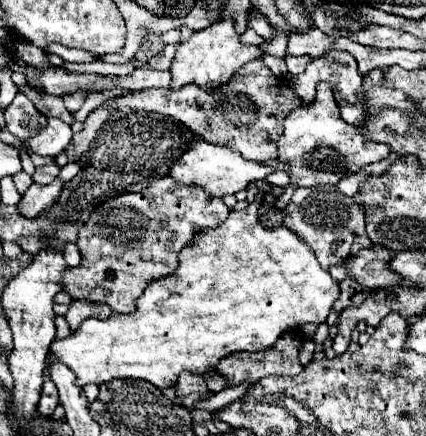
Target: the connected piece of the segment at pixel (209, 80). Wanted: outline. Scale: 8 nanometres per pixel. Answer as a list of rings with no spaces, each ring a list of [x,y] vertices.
[[[225,17],[215,21],[213,25],[195,31],[189,41],[179,43],[177,51],[175,51],[175,59],[171,65],[171,75],[173,75],[173,85],[171,89],[179,89],[187,83],[197,83],[199,87],[219,87],[225,85],[241,65],[261,57],[263,51],[257,45],[245,45],[241,43],[241,35],[235,29],[235,19],[233,17]]]

